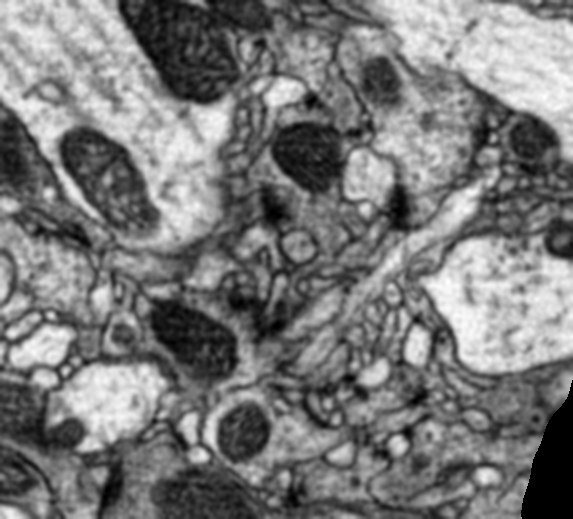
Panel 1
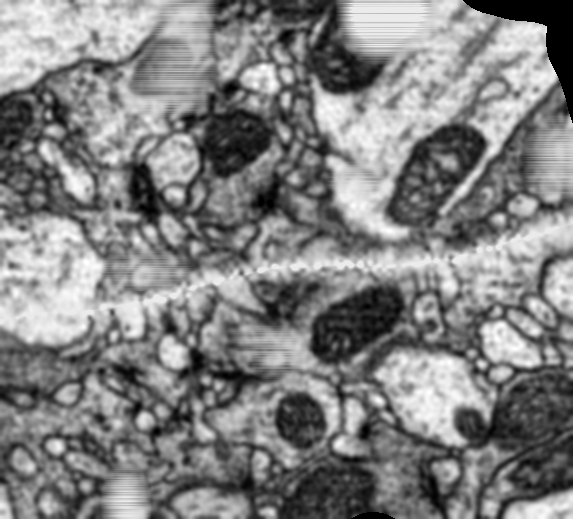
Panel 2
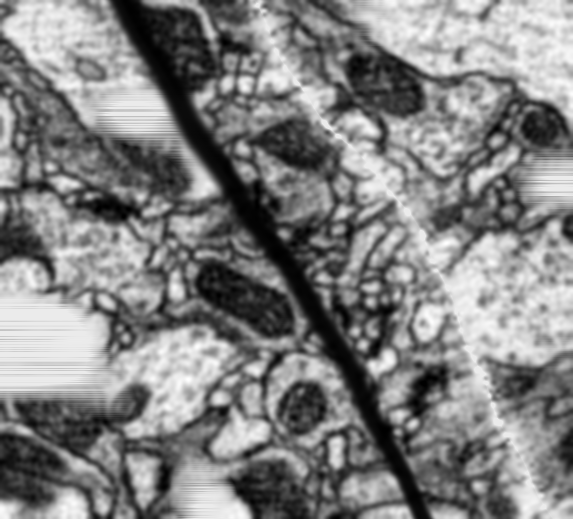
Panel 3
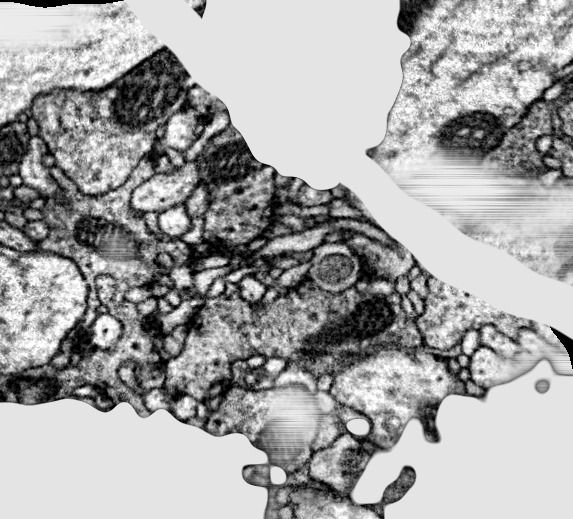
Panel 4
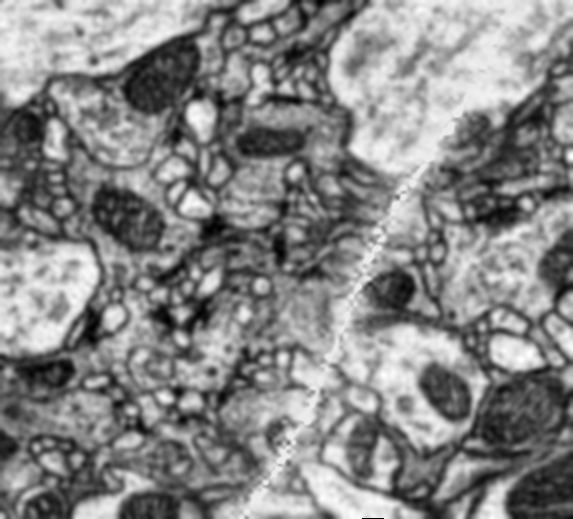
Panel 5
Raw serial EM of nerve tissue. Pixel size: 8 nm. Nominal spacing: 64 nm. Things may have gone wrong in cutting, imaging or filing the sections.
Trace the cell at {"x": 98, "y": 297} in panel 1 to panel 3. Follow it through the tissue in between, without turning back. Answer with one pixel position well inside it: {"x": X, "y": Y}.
{"x": 158, "y": 257}

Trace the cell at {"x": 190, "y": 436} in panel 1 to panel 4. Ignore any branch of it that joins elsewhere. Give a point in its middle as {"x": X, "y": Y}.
{"x": 329, "y": 428}

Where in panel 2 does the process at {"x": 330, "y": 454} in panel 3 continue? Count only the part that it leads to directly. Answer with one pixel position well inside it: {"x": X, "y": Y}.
{"x": 261, "y": 463}

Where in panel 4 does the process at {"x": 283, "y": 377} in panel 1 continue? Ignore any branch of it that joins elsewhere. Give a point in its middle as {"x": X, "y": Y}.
{"x": 273, "y": 366}

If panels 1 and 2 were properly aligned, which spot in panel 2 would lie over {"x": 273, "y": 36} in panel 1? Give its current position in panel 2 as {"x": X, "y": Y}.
{"x": 272, "y": 24}

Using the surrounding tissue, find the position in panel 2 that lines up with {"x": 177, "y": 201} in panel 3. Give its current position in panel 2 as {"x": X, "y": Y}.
{"x": 411, "y": 226}

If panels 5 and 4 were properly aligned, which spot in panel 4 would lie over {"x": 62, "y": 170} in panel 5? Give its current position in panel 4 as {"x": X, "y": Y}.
{"x": 41, "y": 195}

